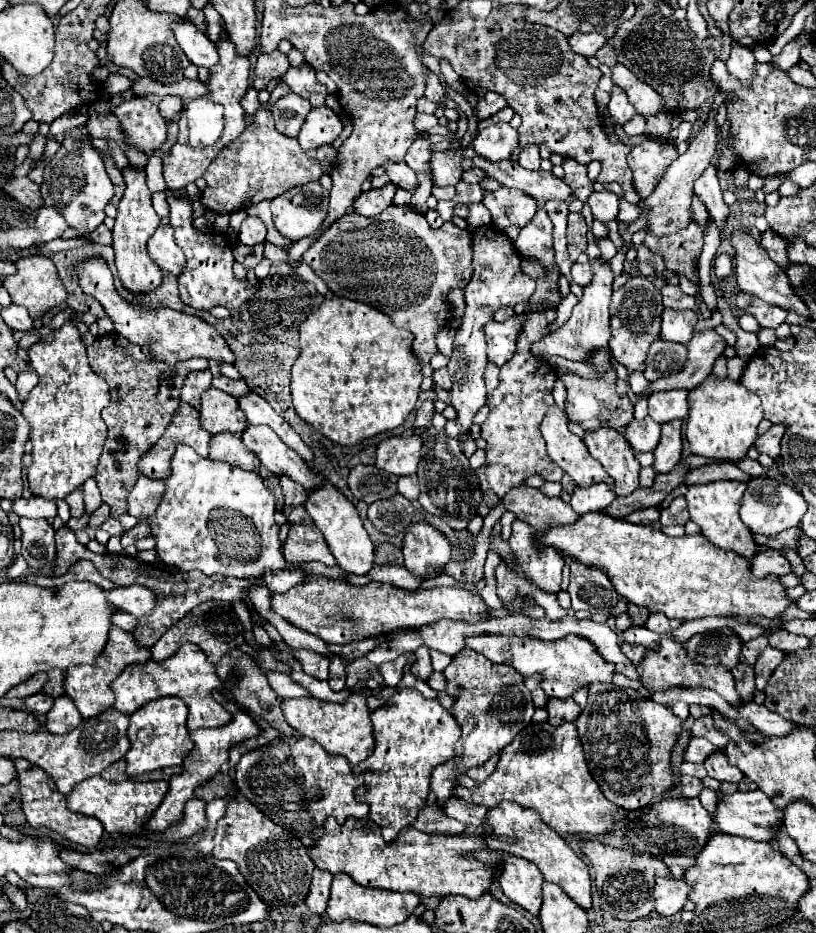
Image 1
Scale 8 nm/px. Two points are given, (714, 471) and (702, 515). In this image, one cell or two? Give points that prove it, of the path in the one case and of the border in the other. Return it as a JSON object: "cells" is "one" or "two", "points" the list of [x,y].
{"cells":"two","points":[[688,487],[702,484],[711,484],[712,482],[717,481],[738,481],[747,483]]}

